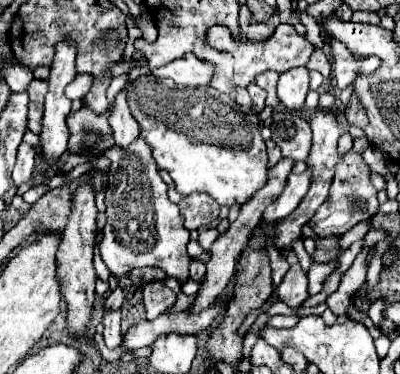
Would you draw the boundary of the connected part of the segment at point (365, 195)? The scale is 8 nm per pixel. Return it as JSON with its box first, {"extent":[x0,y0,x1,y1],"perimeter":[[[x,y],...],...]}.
{"extent":[309,150,379,236],"perimeter":[[[349,150],[345,154],[339,156],[339,162],[335,166],[335,178],[333,178],[333,184],[331,184],[331,190],[329,190],[329,196],[327,200],[323,202],[323,206],[317,210],[315,218],[309,222],[309,226],[315,230],[317,236],[331,236],[331,234],[337,234],[335,230],[341,230],[339,234],[343,234],[347,228],[347,222],[343,224],[343,220],[365,220],[373,214],[377,214],[379,210],[379,202],[377,202],[377,190],[373,188],[371,180],[371,170],[369,166],[365,164],[363,156],[357,154],[355,150]]]}

